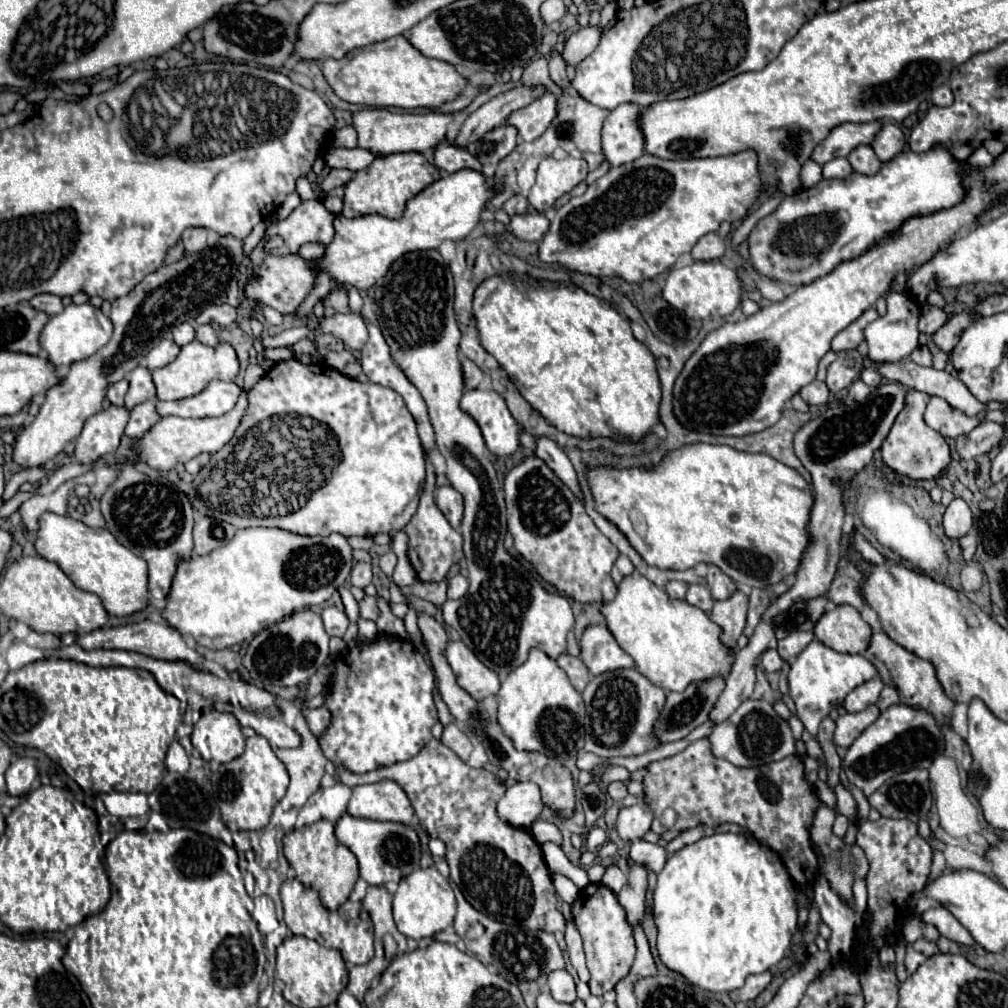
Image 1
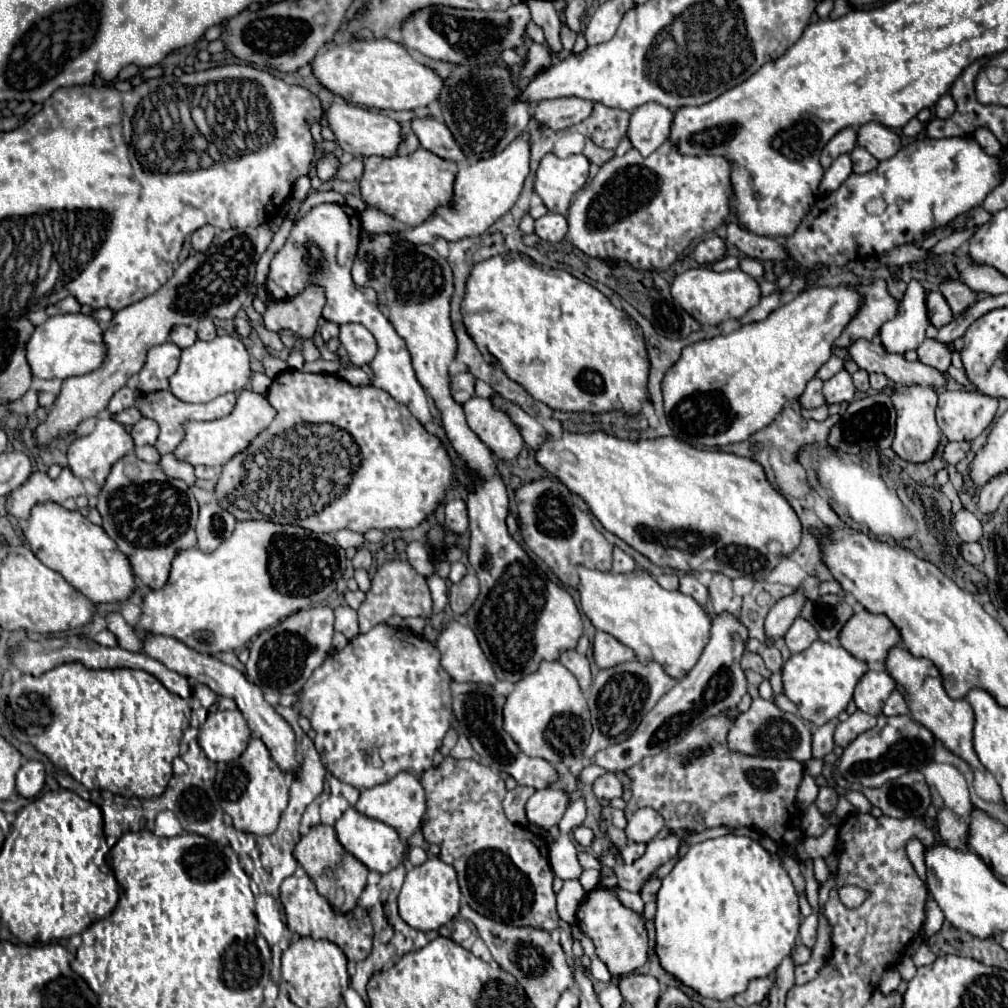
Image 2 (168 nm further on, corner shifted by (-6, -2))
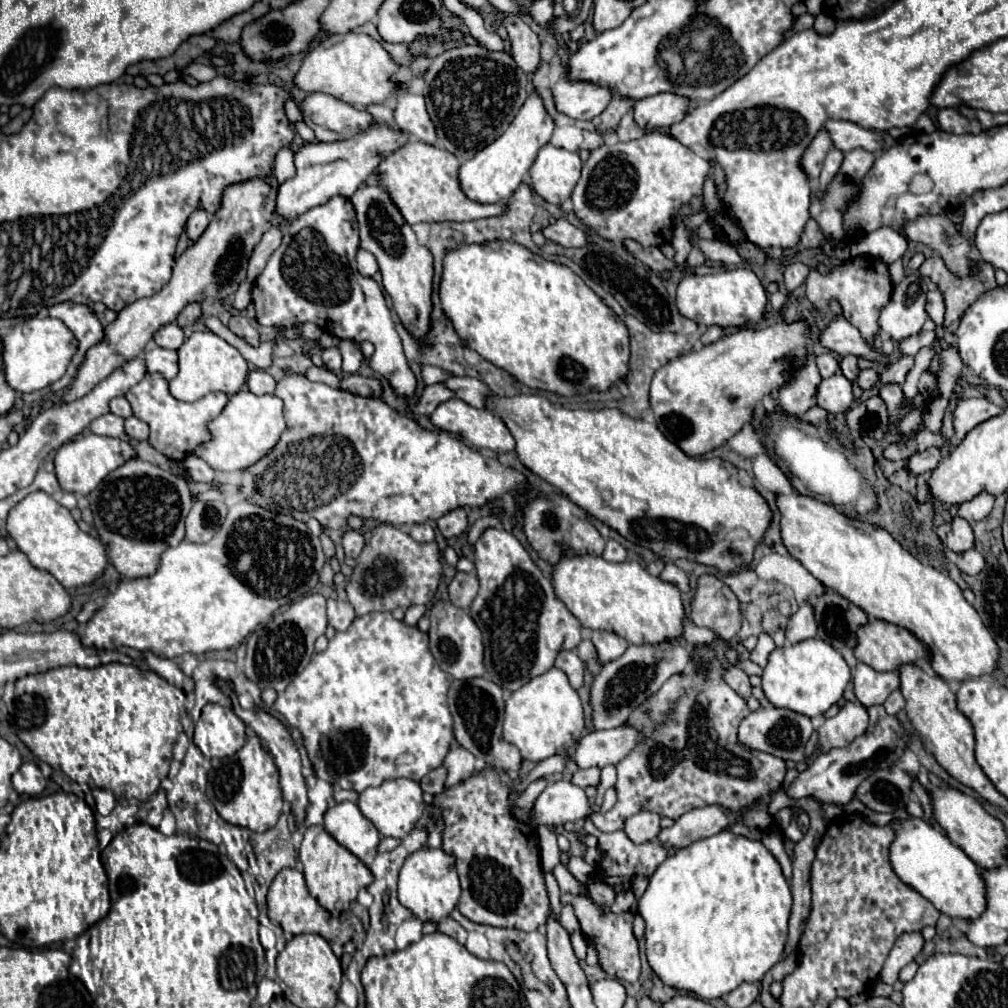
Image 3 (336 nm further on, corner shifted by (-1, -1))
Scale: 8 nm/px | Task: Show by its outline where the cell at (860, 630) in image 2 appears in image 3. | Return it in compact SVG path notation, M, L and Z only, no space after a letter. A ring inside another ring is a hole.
M869 620L857 630L857 644L853 648L853 654L859 662L865 662L871 668L885 670L885 672L887 670L897 670L901 664L917 662L917 660L929 656L927 648L909 630L905 630L901 626L895 626L891 622L885 622L885 620Z

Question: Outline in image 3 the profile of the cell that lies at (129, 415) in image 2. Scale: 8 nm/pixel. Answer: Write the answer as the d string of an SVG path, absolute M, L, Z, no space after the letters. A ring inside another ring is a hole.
M105 414L105 416L99 416L97 420L93 420L91 424L91 430L95 434L103 434L103 436L117 436L117 438L125 438L125 440L131 440L125 430L123 430L123 418L121 416L115 416L115 414Z

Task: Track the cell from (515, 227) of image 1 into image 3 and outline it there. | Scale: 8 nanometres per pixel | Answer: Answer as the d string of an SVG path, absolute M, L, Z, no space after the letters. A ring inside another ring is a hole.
M559 218L553 224L543 226L541 232L543 232L543 236L547 240L557 242L557 244L561 244L565 248L579 248L579 246L585 246L589 242L589 236L585 234L585 230L573 226L565 218Z

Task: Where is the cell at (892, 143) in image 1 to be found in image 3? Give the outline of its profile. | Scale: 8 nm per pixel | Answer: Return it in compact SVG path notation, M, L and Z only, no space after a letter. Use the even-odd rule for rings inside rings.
M827 120L825 130L829 132L835 148L841 148L843 152L849 152L855 148L863 148L867 152L881 152L885 146L885 140L881 134L867 130L849 120Z

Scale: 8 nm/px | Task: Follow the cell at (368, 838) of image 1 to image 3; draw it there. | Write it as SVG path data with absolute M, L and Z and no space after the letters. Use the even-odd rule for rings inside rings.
M341 802L325 812L325 830L359 860L365 860L381 842L379 830L373 822L361 816L357 804Z

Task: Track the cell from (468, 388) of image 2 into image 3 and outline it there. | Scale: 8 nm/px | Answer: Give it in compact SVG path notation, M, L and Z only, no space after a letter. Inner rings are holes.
M439 382L439 384L427 386L427 388L423 390L421 398L415 400L415 402L411 404L411 408L413 408L413 412L419 412L419 414L427 414L427 416L431 416L433 410L435 410L439 404L451 400L453 396L455 396L453 390L449 390L445 384Z

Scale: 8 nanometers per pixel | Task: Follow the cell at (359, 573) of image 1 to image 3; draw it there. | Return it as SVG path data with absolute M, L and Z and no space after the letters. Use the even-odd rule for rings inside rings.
M349 530L343 534L343 550L349 558L359 558L359 554L363 552L363 546L365 546L365 540L359 532Z

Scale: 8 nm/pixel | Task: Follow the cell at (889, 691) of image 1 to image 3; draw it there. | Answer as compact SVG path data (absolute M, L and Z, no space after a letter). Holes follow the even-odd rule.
M895 690L895 692L891 692L889 694L889 698L885 700L885 710L887 710L887 714L891 714L891 716L895 716L903 706L905 706L905 700L903 700L903 696L901 696L901 692L899 690Z

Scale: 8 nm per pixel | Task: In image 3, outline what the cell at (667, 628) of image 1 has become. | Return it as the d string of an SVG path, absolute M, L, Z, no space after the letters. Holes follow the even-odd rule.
M565 556L553 568L553 586L557 598L585 628L613 632L637 646L673 642L685 634L685 606L679 588L651 576L639 562L613 564L601 556Z

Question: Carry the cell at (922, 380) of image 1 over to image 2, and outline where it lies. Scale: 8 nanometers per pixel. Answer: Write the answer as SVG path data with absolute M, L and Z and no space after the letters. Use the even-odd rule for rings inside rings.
M854 341L846 347L852 361L868 373L884 373L896 385L942 387L944 375L920 361L906 361L902 355L886 353L878 341Z

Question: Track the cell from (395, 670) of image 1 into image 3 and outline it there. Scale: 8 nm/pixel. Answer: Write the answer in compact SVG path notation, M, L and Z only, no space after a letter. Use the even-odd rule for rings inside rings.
M371 612L369 616L355 618L355 622L351 624L347 632L337 632L335 638L329 640L329 646L325 652L313 654L309 666L297 676L297 680L293 680L293 684L289 684L285 692L279 692L279 698L275 700L273 708L281 712L293 728L301 730L303 742L305 742L305 748L307 748L307 754L309 754L309 760L313 764L317 778L327 780L329 784L337 788L363 792L369 786L381 786L383 782L395 780L395 778L409 778L409 780L419 782L427 772L443 764L443 758L449 752L449 744L453 740L453 720L447 708L447 688L451 682L453 678L447 672L443 672L439 664L433 660L429 652L429 636L425 632L421 632L417 626L407 626L405 622L395 620L391 612Z

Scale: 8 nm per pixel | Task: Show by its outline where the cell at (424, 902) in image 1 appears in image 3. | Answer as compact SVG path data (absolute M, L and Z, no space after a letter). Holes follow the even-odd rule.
M421 848L413 852L405 860L399 872L397 894L399 894L399 902L423 922L439 922L441 918L449 916L461 894L453 856L445 854L443 850L431 850L431 848Z

